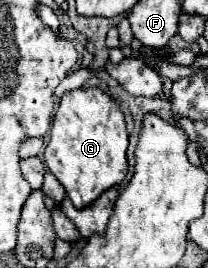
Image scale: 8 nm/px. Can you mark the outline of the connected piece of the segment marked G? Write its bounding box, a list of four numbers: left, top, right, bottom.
[43,88,129,210]

